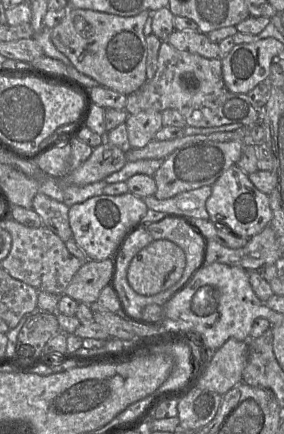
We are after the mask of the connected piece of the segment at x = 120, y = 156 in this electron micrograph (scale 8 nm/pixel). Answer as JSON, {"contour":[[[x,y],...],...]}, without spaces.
{"contour":[[[104,141],[93,148],[91,155],[79,167],[64,177],[55,177],[77,186],[102,181],[126,164],[126,152]]]}

